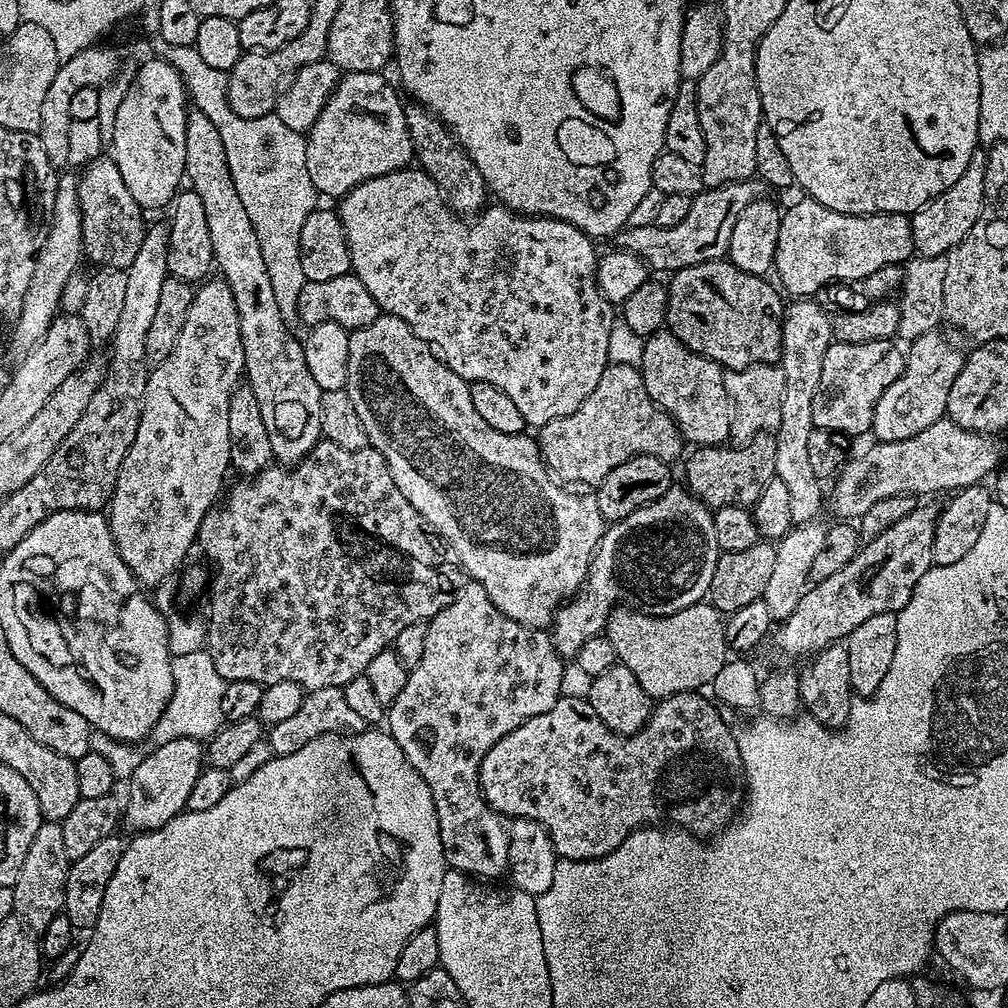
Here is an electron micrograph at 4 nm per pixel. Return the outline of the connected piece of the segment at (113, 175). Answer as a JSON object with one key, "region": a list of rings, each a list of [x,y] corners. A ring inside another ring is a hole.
{"region":[[[103,154],[89,161],[79,173],[76,189],[82,214],[82,242],[87,263],[89,260],[96,268],[127,270],[138,254],[138,246],[142,246],[146,219],[140,204],[134,202],[130,190],[126,190],[126,182],[122,182],[122,174],[118,174],[116,161],[111,155]]]}

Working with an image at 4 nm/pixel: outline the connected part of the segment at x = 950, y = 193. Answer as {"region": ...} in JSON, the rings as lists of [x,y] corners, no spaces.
{"region":[[[976,151],[970,158],[970,166],[964,171],[962,178],[958,178],[958,182],[954,182],[954,186],[950,186],[950,190],[938,194],[938,198],[934,198],[926,206],[911,213],[914,246],[919,255],[947,257],[949,250],[958,246],[958,242],[962,242],[962,238],[966,238],[966,234],[970,234],[974,222],[978,222],[984,209],[987,161],[987,151]]]}

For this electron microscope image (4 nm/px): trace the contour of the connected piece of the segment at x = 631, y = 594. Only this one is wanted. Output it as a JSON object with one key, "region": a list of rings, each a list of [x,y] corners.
{"region":[[[673,486],[666,490],[666,494],[662,494],[662,498],[605,527],[604,536],[588,567],[584,585],[556,611],[556,617],[551,622],[550,635],[557,655],[574,658],[584,642],[605,631],[608,616],[617,606],[638,606],[639,611],[652,616],[670,616],[703,601],[707,597],[710,578],[714,578],[714,566],[721,554],[718,538],[714,538],[712,513],[713,509],[699,496],[693,496],[687,487]]]}

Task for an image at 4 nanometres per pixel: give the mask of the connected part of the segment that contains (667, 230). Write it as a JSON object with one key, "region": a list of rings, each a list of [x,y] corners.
{"region":[[[756,178],[705,188],[692,197],[686,219],[678,222],[678,226],[658,226],[655,223],[625,227],[616,233],[614,240],[619,247],[627,248],[630,254],[642,258],[653,273],[671,274],[702,262],[719,260],[730,246],[730,233],[734,230],[734,222],[738,222],[738,214],[742,214],[750,202],[761,199],[765,192],[765,185]]]}

